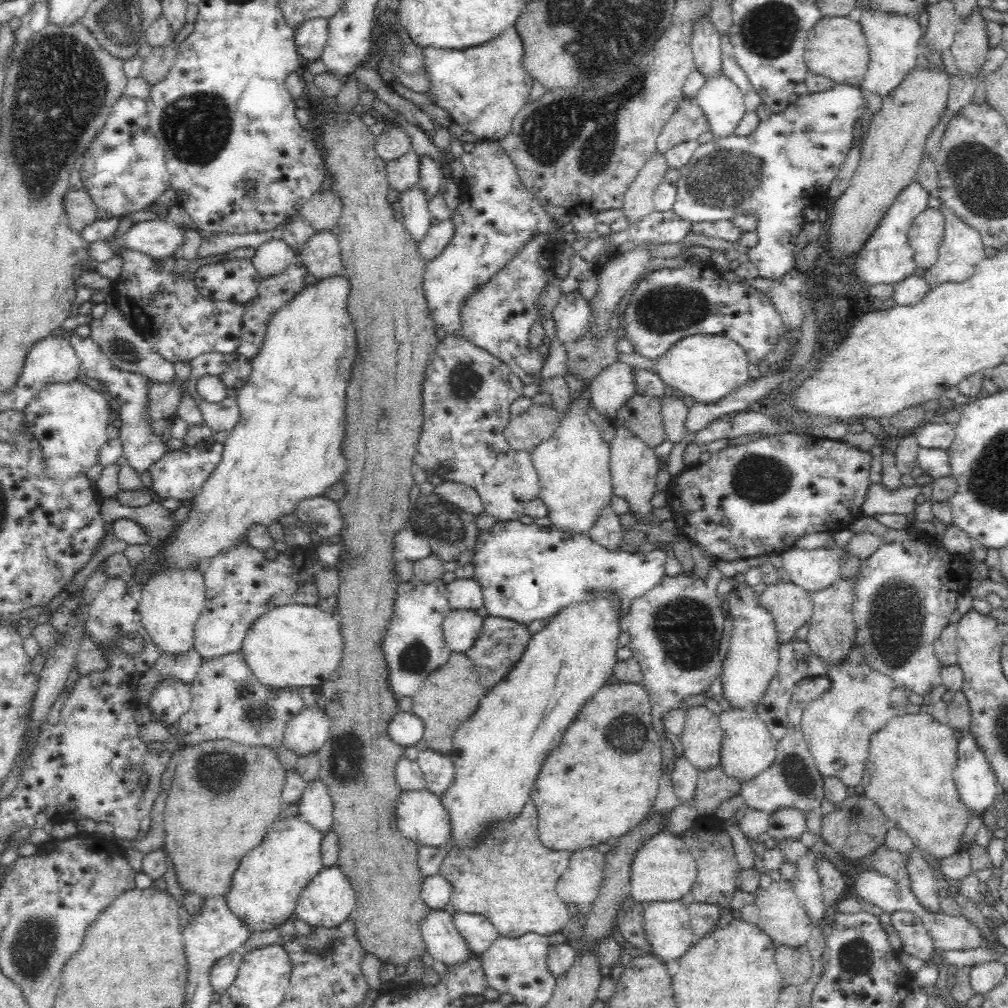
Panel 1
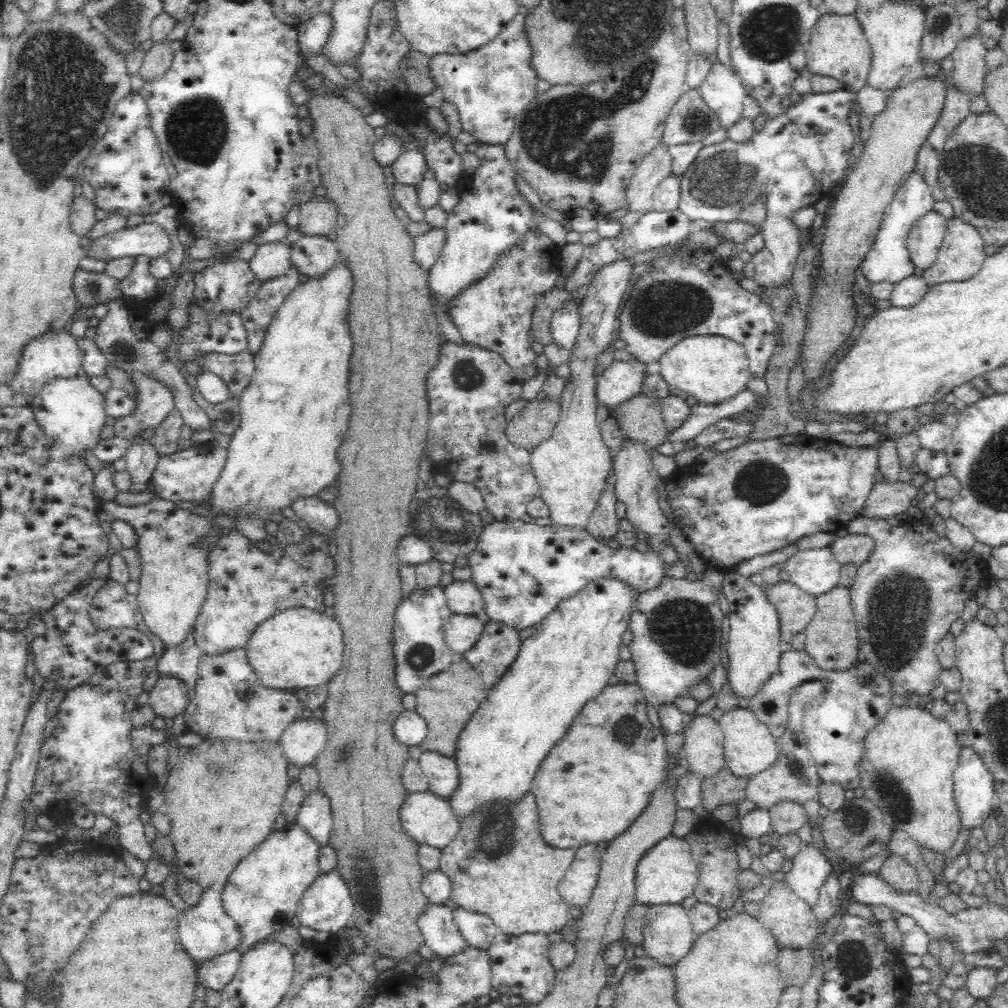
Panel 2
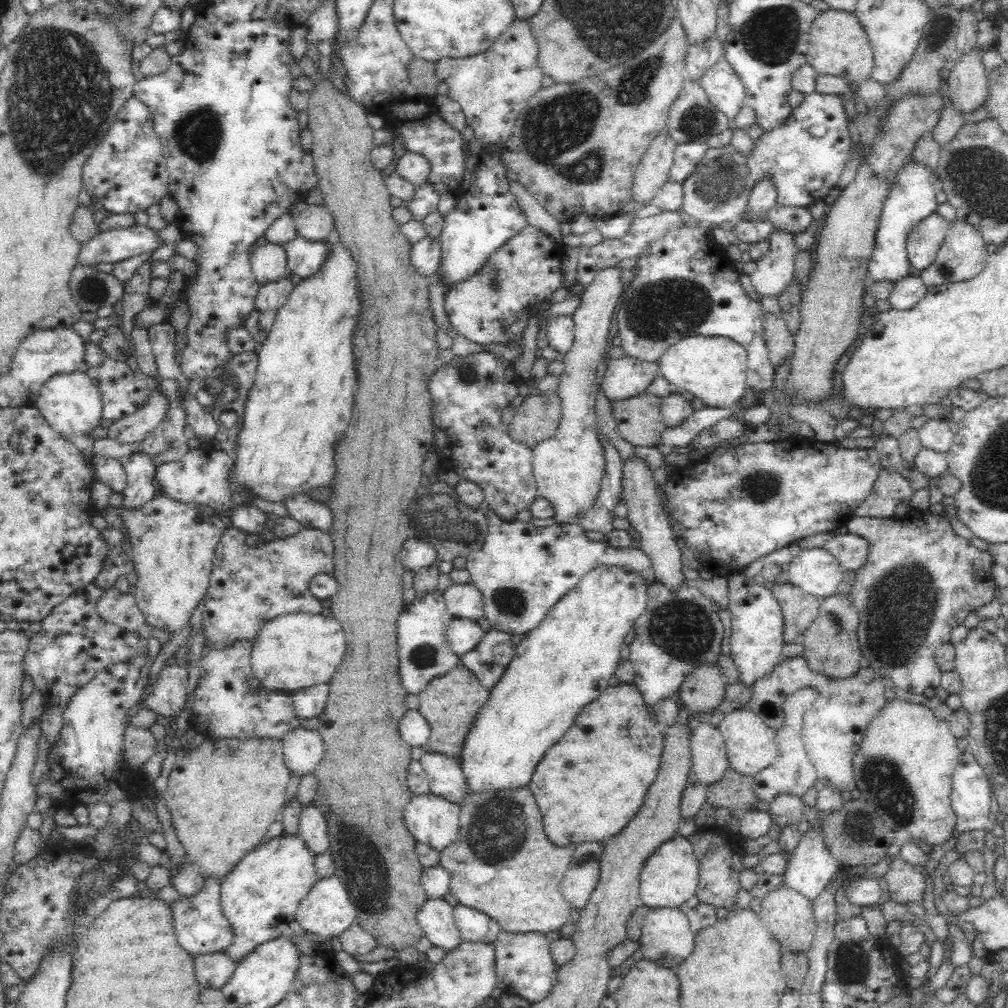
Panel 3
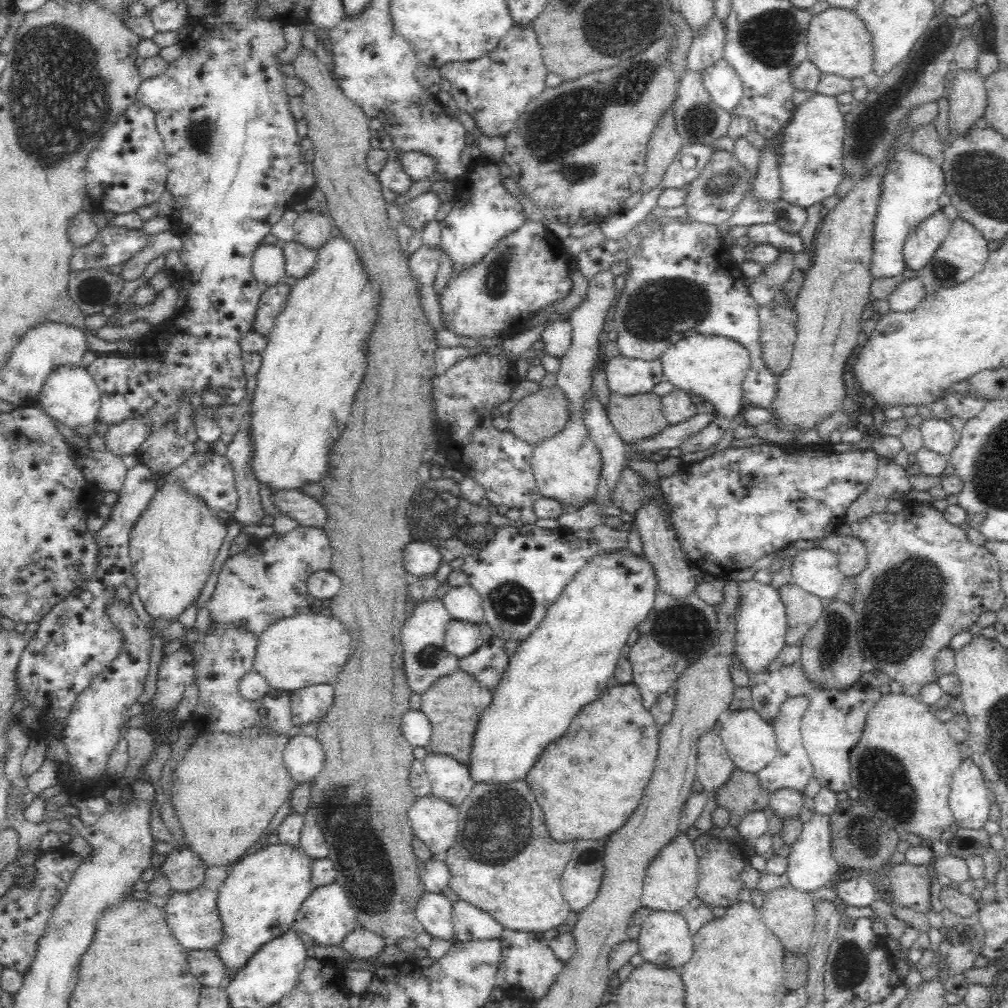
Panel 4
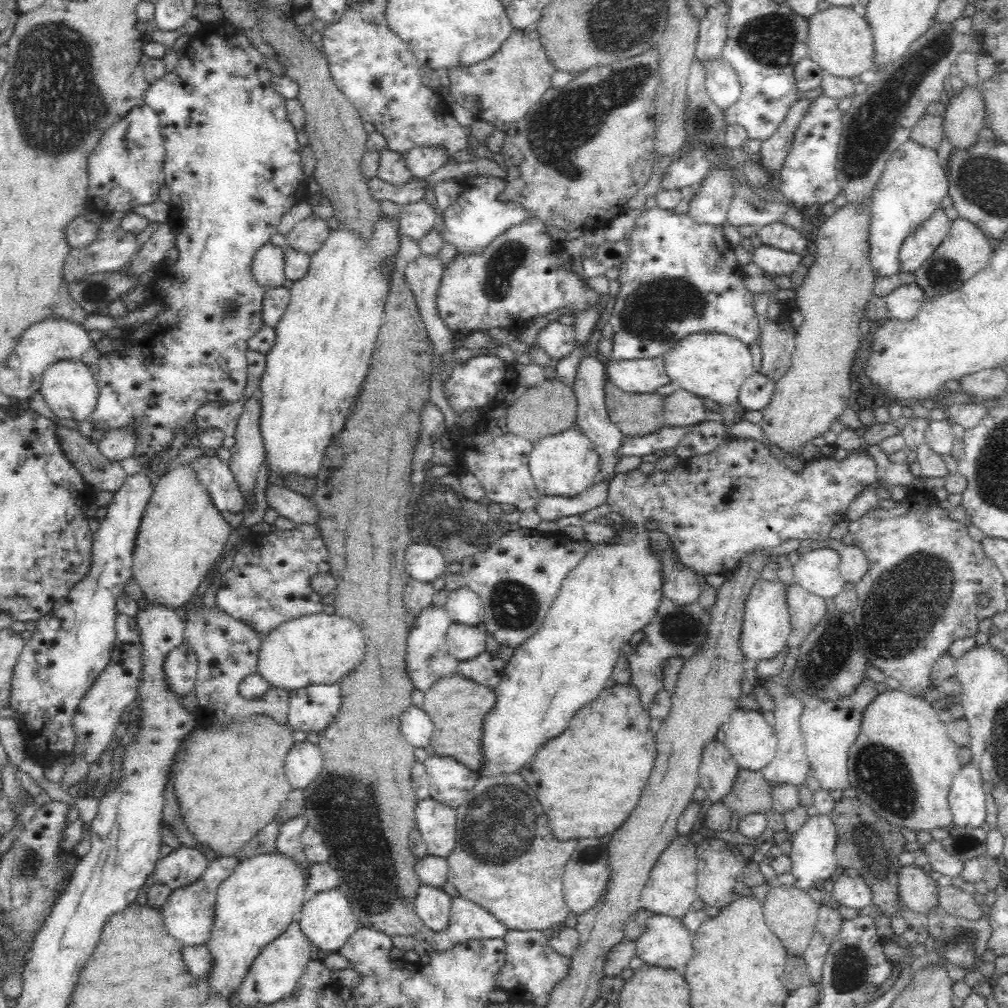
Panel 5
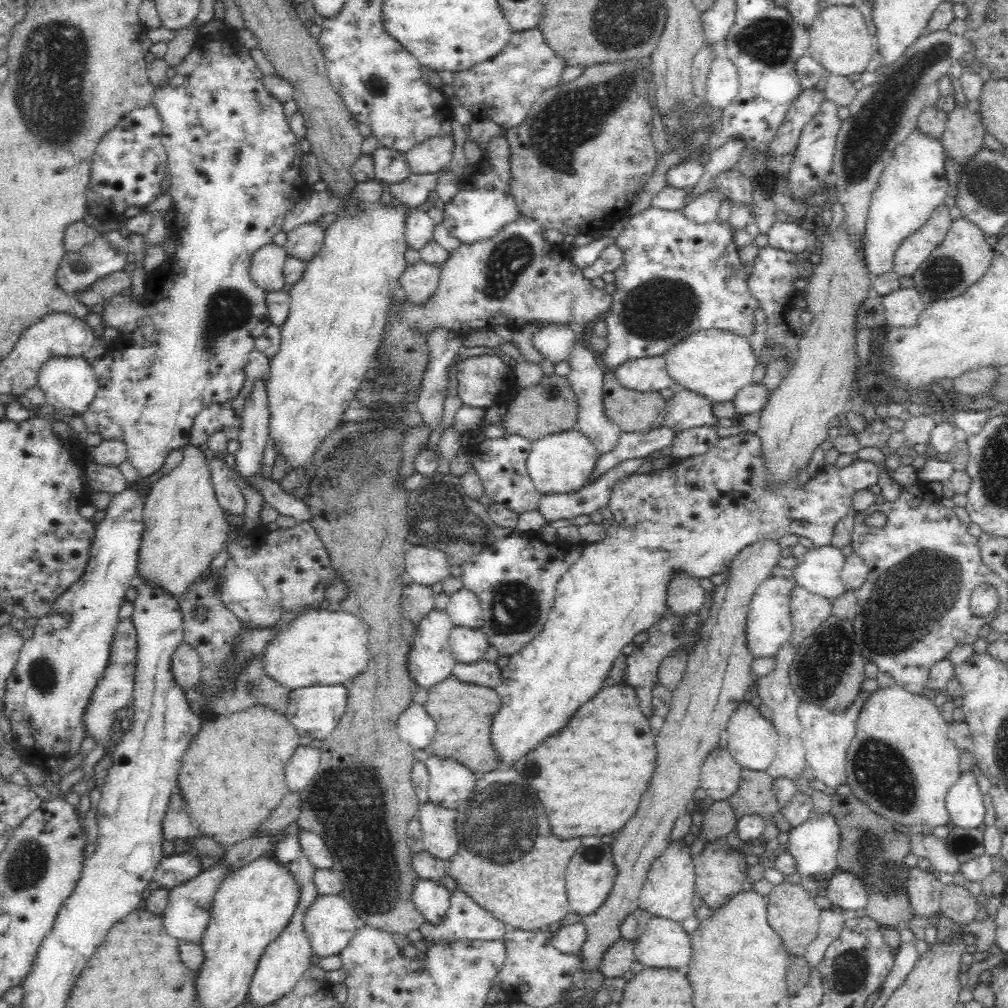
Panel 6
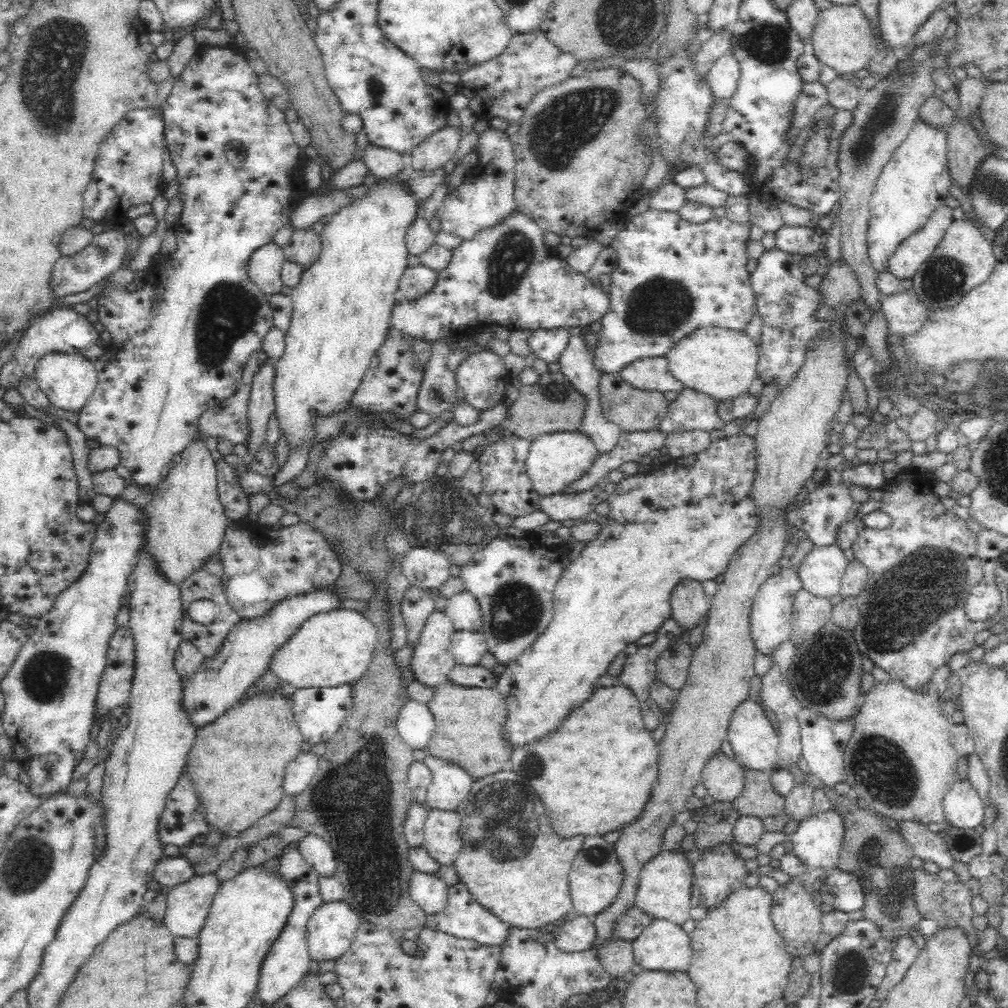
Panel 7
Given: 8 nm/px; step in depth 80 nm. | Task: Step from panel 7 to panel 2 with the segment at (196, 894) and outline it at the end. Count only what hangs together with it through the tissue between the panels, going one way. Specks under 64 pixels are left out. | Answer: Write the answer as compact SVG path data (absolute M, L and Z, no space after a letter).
M212 885L202 892L199 901L178 918L177 934L181 941L183 950L188 954L190 960L194 961L197 968L207 960L219 954L235 950L241 940L241 932L231 916L226 914L222 902L222 889Z

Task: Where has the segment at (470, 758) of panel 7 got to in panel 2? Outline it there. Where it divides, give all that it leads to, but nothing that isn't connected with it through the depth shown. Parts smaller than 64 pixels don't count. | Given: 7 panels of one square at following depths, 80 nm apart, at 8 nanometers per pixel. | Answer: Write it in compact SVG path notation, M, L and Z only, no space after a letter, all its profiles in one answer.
M464 656L448 666L446 671L426 680L424 686L415 693L416 708L414 711L426 719L427 732L423 742L427 744L428 750L453 757L456 738L468 720L472 718L472 714L488 697L490 689L491 687L486 688L482 685L477 671L470 666Z

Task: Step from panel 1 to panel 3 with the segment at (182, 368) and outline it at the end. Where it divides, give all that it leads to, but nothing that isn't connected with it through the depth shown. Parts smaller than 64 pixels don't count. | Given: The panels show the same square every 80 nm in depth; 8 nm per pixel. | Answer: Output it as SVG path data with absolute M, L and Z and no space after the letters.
M160 390L151 392L147 402L139 411L130 416L113 421L108 427L108 437L122 442L134 442L143 438L154 430L164 418L169 408L169 400Z

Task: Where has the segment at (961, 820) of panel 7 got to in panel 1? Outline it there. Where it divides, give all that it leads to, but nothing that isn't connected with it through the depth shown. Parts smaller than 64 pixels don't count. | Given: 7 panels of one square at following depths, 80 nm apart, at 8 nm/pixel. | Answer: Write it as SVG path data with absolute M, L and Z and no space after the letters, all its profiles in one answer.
M969 729L962 730L962 736L956 740L957 765L953 768L953 779L960 795L961 802L969 809L969 814L982 814L994 802L1000 792L996 773L992 770L986 755L980 750L979 744L973 738Z

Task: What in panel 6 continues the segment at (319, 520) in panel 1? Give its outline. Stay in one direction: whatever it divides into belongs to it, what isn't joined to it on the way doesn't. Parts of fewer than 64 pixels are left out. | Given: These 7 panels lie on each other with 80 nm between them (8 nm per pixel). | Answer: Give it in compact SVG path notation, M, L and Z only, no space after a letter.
M258 474L249 480L249 484L252 488L256 488L263 496L264 502L276 509L280 515L294 518L300 522L311 522L312 514L304 499L284 491L278 481L274 481L270 477L263 478Z

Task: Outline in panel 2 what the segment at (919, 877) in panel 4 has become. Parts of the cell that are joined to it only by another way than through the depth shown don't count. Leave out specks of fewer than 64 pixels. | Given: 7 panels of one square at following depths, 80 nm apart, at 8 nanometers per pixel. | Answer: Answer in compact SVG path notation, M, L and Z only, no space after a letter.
M892 852L886 857L878 874L896 892L915 892L921 887L921 880L914 865Z

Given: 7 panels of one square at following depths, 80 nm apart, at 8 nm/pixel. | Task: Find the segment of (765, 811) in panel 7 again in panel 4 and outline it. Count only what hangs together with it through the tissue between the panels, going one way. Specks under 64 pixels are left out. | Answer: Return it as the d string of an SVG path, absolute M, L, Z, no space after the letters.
M736 768L732 769L728 780L714 794L717 806L727 808L736 820L768 806L770 797L768 791L760 787L756 773Z

